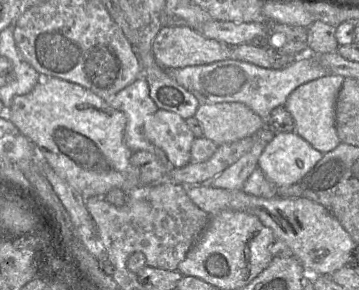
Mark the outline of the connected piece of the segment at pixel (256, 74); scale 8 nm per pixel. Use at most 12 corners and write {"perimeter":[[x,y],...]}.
{"perimeter":[[310,50],[281,69],[237,59],[166,70],[200,105],[241,102],[267,126],[328,74]]}

